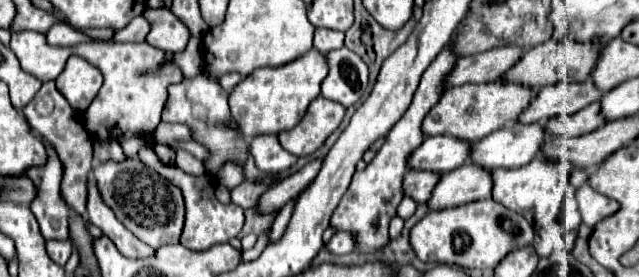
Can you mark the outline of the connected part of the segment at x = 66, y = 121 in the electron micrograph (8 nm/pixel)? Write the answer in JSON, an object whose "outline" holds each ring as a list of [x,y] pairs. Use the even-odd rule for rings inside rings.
{"outline":[[[54,82],[42,84],[34,100],[24,108],[24,116],[32,130],[40,134],[58,154],[64,174],[62,174],[62,184],[60,184],[60,194],[62,200],[68,204],[70,210],[74,210],[78,216],[86,218],[86,178],[90,172],[90,162],[92,162],[92,138],[84,130],[78,114],[70,108],[66,98],[56,90]],[[47,104],[51,104],[52,109],[47,109]]]}

